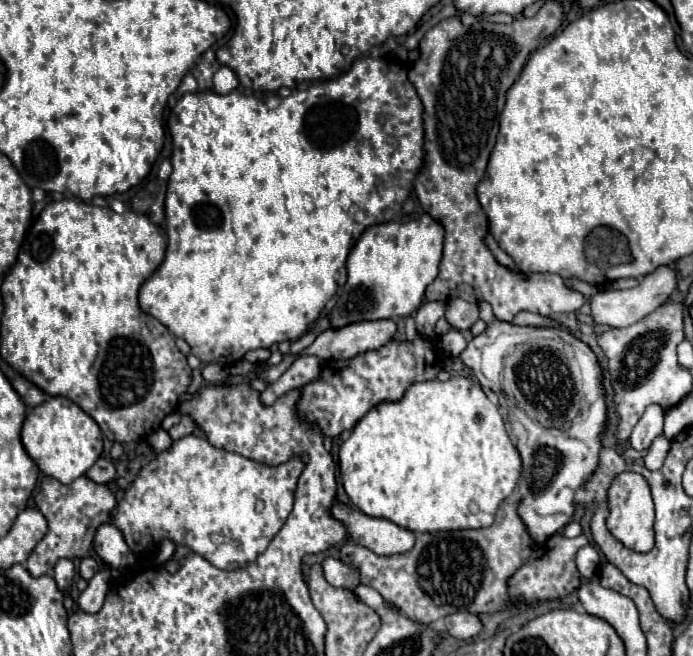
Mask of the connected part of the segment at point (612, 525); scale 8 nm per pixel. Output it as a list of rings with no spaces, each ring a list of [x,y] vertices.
[[[621,473],[615,477],[609,489],[609,517],[607,527],[615,539],[619,539],[625,547],[633,551],[649,551],[655,543],[654,520],[655,508],[649,485],[643,475],[639,473]]]

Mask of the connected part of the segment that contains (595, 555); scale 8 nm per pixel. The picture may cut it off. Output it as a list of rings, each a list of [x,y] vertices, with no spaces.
[[[585,545],[583,549],[579,549],[577,553],[577,569],[581,573],[581,577],[591,579],[597,575],[599,569],[599,552],[591,545]]]

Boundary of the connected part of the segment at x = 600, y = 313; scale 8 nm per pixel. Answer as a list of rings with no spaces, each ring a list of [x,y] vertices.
[[[671,265],[657,267],[651,275],[643,277],[637,287],[625,289],[625,291],[601,291],[591,297],[591,313],[595,323],[609,325],[609,327],[629,327],[655,311],[659,305],[671,299],[671,295],[677,291],[677,271]]]

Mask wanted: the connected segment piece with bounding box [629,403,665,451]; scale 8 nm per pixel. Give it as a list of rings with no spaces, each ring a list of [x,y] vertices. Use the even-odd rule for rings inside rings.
[[[657,403],[647,407],[647,411],[639,419],[639,423],[633,427],[633,433],[629,437],[633,449],[637,451],[647,449],[653,443],[653,439],[663,433],[663,415],[665,415],[665,407],[659,407]]]

